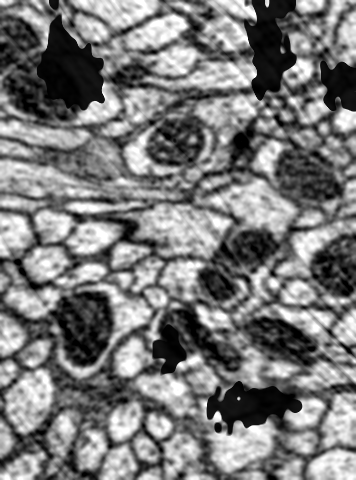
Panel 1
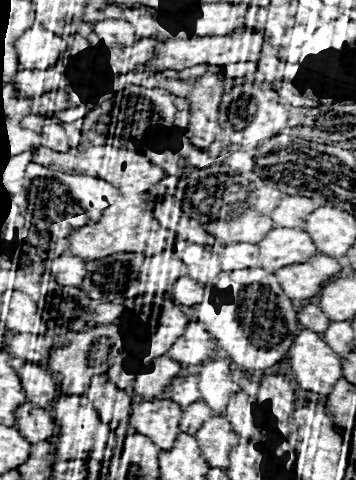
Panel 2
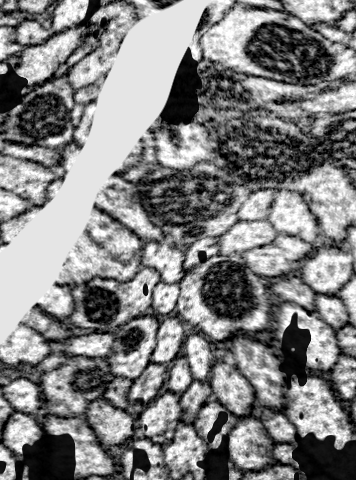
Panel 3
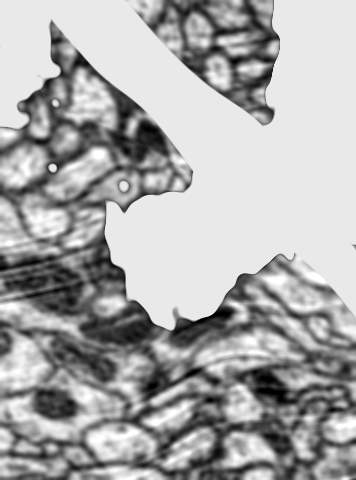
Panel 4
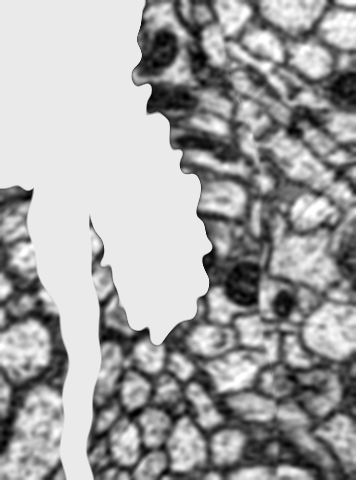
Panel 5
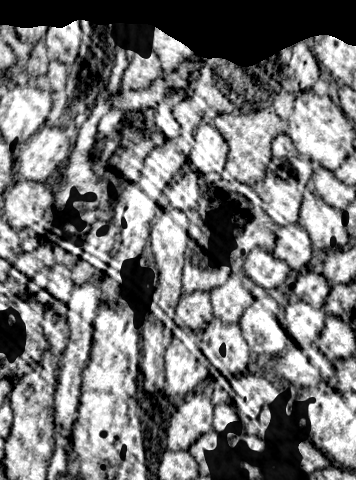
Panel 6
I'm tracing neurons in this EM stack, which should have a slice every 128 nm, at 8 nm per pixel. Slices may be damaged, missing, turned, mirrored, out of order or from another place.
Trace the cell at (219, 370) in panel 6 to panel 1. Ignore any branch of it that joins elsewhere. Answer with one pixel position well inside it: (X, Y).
(37, 303)

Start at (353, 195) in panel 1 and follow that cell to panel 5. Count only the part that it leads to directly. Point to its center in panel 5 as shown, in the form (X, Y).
(341, 158)

